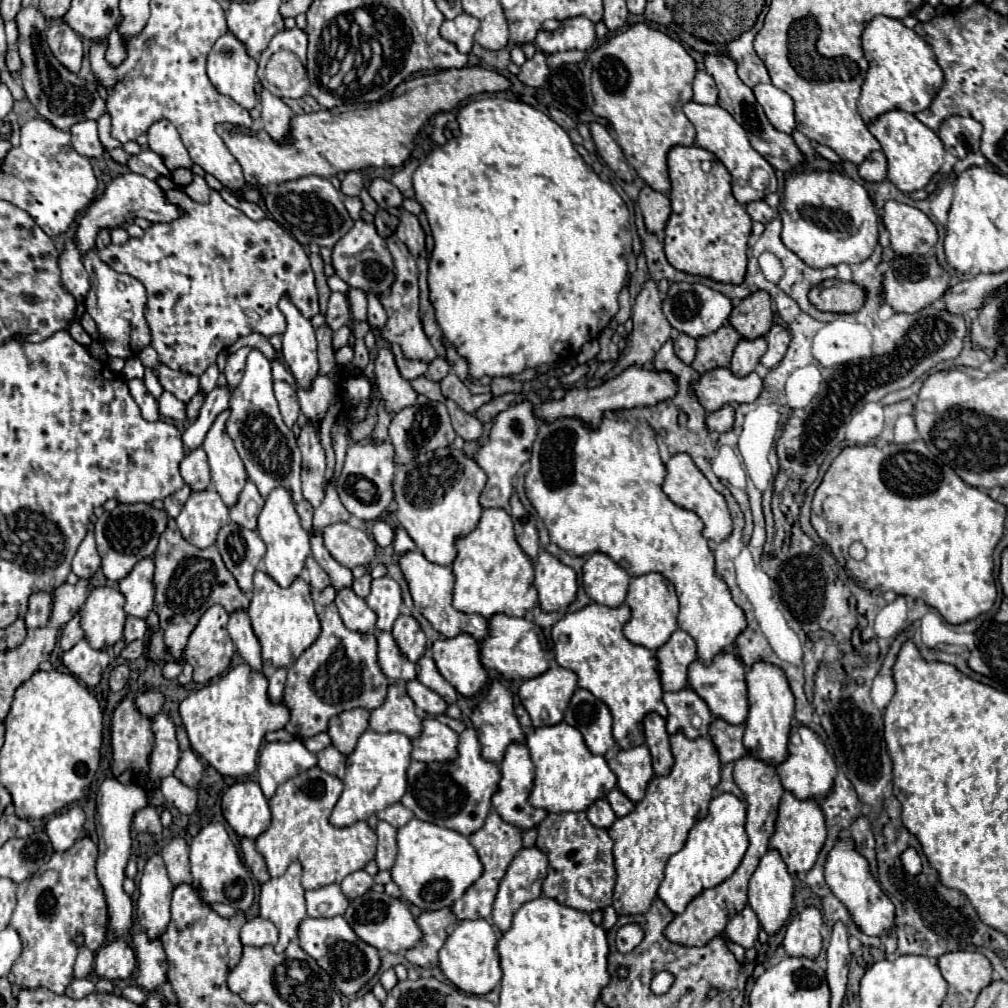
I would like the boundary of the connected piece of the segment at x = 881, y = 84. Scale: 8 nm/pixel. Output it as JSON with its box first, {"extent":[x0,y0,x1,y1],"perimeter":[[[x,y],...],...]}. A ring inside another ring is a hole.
{"extent":[858,15,944,123],"perimeter":[[[880,15],[866,25],[862,33],[862,49],[870,69],[858,97],[858,111],[866,123],[892,109],[920,113],[930,107],[944,83],[944,73],[936,63],[932,47],[918,33],[902,25],[898,19]]]}

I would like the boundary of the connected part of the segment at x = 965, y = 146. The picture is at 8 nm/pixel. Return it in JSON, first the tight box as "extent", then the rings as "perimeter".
{"extent":[938,117,982,159],"perimeter":[[[950,117],[942,123],[938,137],[944,143],[944,149],[958,159],[964,159],[968,153],[976,153],[980,145],[982,125],[970,117]]]}

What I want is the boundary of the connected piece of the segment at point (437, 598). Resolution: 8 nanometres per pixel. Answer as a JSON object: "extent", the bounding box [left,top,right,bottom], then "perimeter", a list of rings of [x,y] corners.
{"extent":[400,551,488,641],"perimeter":[[[410,551],[400,557],[402,573],[410,585],[410,593],[414,599],[414,605],[420,609],[420,613],[432,623],[432,627],[442,637],[456,637],[460,633],[472,635],[476,641],[482,641],[488,635],[488,621],[482,617],[470,617],[462,615],[462,611],[456,611],[452,607],[452,589],[454,589],[454,573],[450,567],[442,567],[438,563],[428,561],[420,551]]]}

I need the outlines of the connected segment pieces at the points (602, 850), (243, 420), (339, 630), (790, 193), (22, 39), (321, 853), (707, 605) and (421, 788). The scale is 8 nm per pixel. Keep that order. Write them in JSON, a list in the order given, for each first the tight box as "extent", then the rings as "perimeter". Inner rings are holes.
[{"extent":[536,813,614,913],"perimeter":[[[550,813],[540,825],[538,825],[538,841],[536,847],[546,853],[548,857],[548,875],[542,883],[542,895],[556,899],[560,905],[584,911],[584,913],[594,913],[602,911],[612,903],[612,893],[614,893],[614,857],[612,857],[612,839],[608,837],[606,829],[594,827],[586,813]],[[580,877],[586,877],[592,885],[590,897],[584,897],[576,883]]]},{"extent":[226,349,302,501],"perimeter":[[[252,349],[246,359],[246,371],[240,385],[230,397],[230,419],[226,421],[226,433],[234,441],[234,447],[248,471],[250,481],[258,487],[260,495],[266,499],[274,487],[284,487],[292,493],[292,501],[302,501],[300,489],[300,449],[296,445],[294,433],[282,421],[278,411],[278,401],[272,391],[272,369],[268,359]]]},{"extent":[284,605,388,739],"perimeter":[[[326,605],[320,611],[322,633],[316,643],[306,649],[288,669],[284,703],[290,711],[286,731],[296,739],[306,739],[328,729],[328,721],[348,709],[378,709],[388,693],[388,677],[382,673],[376,657],[376,635],[356,633],[346,629],[336,605]]]},{"extent":[782,171,878,267],"perimeter":[[[794,171],[784,179],[782,243],[810,267],[862,263],[878,245],[878,215],[858,181],[836,171]]]},{"extent":[16,5,104,131],"perimeter":[[[34,5],[22,7],[20,13],[16,15],[16,25],[18,25],[18,53],[22,59],[22,87],[26,91],[26,97],[32,101],[32,105],[38,109],[38,113],[50,121],[54,127],[66,131],[74,123],[86,121],[86,119],[98,119],[104,113],[104,101],[98,93],[98,89],[80,79],[78,75],[70,73],[50,51],[46,43],[46,17],[42,11]]]},{"extent":[256,767,376,889],"perimeter":[[[312,767],[302,775],[282,783],[276,795],[268,801],[272,811],[272,825],[256,839],[256,849],[268,865],[270,877],[284,875],[292,861],[302,863],[304,889],[320,889],[332,883],[340,883],[346,875],[360,871],[376,855],[376,833],[366,821],[358,821],[350,827],[334,827],[328,823],[342,791],[343,783],[338,777]]]},{"extent":[526,415,746,665],"perimeter":[[[606,415],[600,423],[600,427],[596,431],[588,431],[584,427],[582,421],[578,419],[558,419],[554,423],[540,423],[538,427],[538,437],[534,441],[534,449],[532,449],[532,459],[530,459],[530,471],[526,475],[526,495],[530,499],[530,503],[534,505],[534,509],[538,511],[540,519],[544,521],[548,533],[550,533],[550,539],[554,545],[558,545],[560,549],[564,549],[568,555],[572,557],[584,557],[584,555],[590,555],[590,553],[606,553],[610,555],[622,569],[626,569],[628,575],[632,577],[640,577],[640,575],[646,575],[646,573],[662,573],[672,585],[674,585],[674,591],[678,595],[678,601],[680,601],[680,613],[678,613],[678,627],[688,631],[692,635],[692,639],[696,641],[696,647],[698,647],[698,655],[700,655],[700,661],[704,665],[710,665],[714,655],[730,649],[736,641],[736,637],[746,629],[746,617],[742,613],[742,609],[734,603],[730,591],[728,591],[728,585],[724,583],[722,577],[716,575],[716,569],[714,569],[714,553],[710,551],[708,547],[708,541],[704,539],[702,535],[702,529],[704,529],[704,523],[700,521],[700,517],[692,511],[686,511],[678,505],[674,505],[666,493],[662,491],[662,483],[664,483],[664,477],[666,477],[666,467],[664,463],[660,461],[660,455],[658,455],[658,445],[656,445],[656,433],[654,429],[648,425],[648,423],[640,423],[640,429],[636,429],[636,423],[628,423],[628,421],[622,421],[614,415]]]},{"extent":[402,727,502,837],"perimeter":[[[472,727],[466,728],[460,733],[458,759],[446,765],[438,765],[438,763],[426,765],[420,761],[410,763],[408,791],[402,797],[402,805],[408,807],[416,819],[454,829],[468,837],[484,825],[486,815],[492,809],[492,795],[498,791],[500,777],[502,775],[498,765],[486,761],[480,755],[476,730]]]}]

